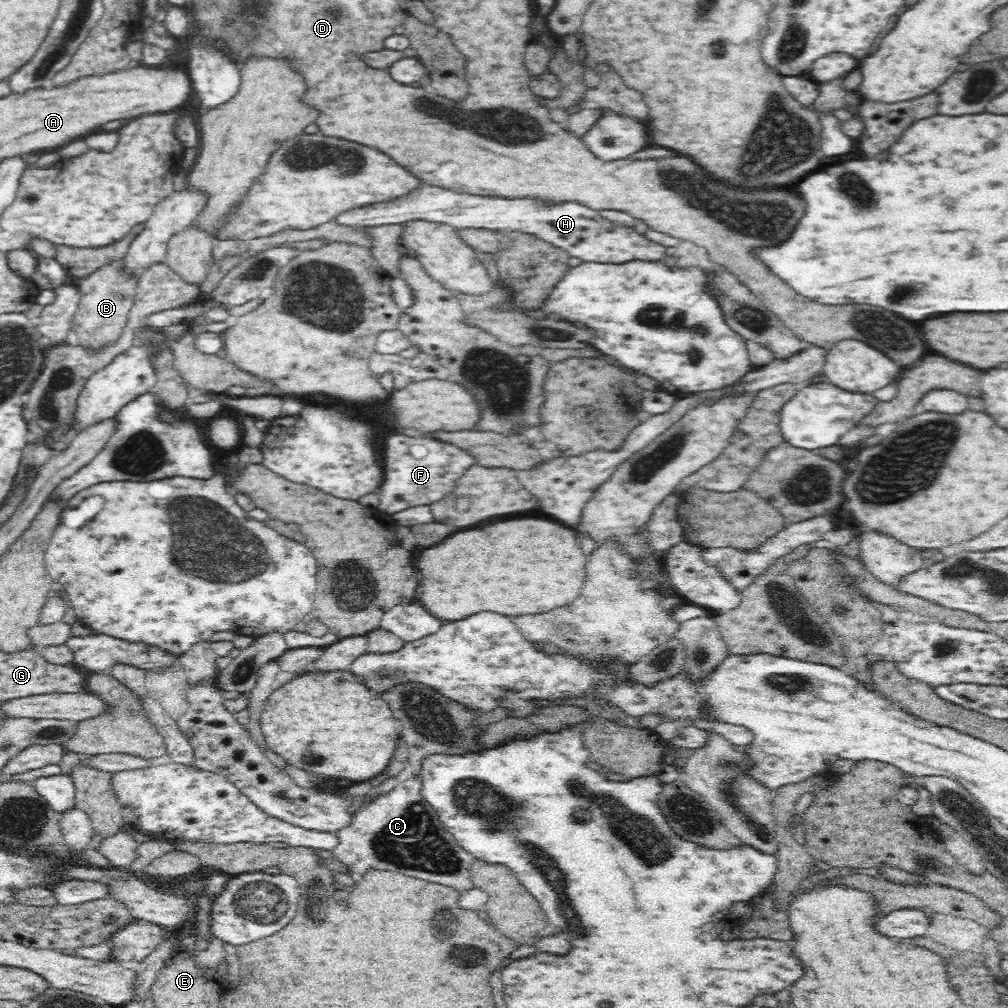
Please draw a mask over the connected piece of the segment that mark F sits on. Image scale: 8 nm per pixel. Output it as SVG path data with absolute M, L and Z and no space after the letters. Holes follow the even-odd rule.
M400 434L388 436L384 452L384 482L378 488L377 497L380 504L377 509L394 514L410 506L432 504L434 500L446 496L446 492L450 492L450 488L458 484L462 472L472 464L474 460L466 452L450 444L442 444L430 438L406 438ZM456 468L460 468L460 472Z

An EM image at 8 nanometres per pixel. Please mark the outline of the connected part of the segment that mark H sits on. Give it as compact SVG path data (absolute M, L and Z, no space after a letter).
M422 182L410 192L402 196L376 204L369 204L365 207L351 208L335 216L332 223L348 227L384 226L388 224L405 224L412 220L425 220L438 224L446 224L452 228L484 228L486 230L496 230L498 232L525 232L527 235L534 235L547 241L554 247L565 250L570 257L576 256L582 262L616 263L630 262L630 260L658 260L664 256L664 246L648 239L644 234L636 232L606 232L606 234L596 234L602 216L592 207L579 203L578 201L562 201L552 203L542 199L517 198L507 199L495 196L473 195L461 193L454 189L445 189L438 186L427 185Z

